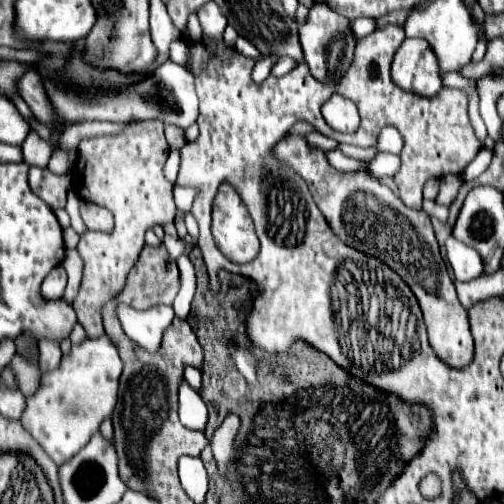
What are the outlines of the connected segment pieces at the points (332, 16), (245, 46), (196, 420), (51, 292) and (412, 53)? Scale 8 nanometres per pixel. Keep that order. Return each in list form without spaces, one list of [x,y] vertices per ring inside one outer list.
[[[315,2],[315,6],[309,10],[307,22],[299,26],[299,42],[303,48],[305,64],[319,82],[339,82],[339,78],[347,72],[347,66],[351,66],[353,62],[355,36],[351,30],[351,22],[331,10],[327,2]]]
[[[239,36],[235,42],[234,48],[242,55],[257,60],[261,54],[251,42],[243,36]]]
[[[187,382],[179,388],[179,418],[181,424],[195,432],[205,432],[207,426],[207,406],[197,392],[189,388]]]
[[[55,266],[47,274],[47,278],[43,280],[43,284],[41,284],[41,296],[45,300],[61,300],[61,292],[65,290],[65,284],[67,284],[65,268],[63,266]]]
[[[419,38],[403,40],[395,54],[391,74],[403,90],[411,90],[421,96],[433,97],[443,88],[435,52]]]

